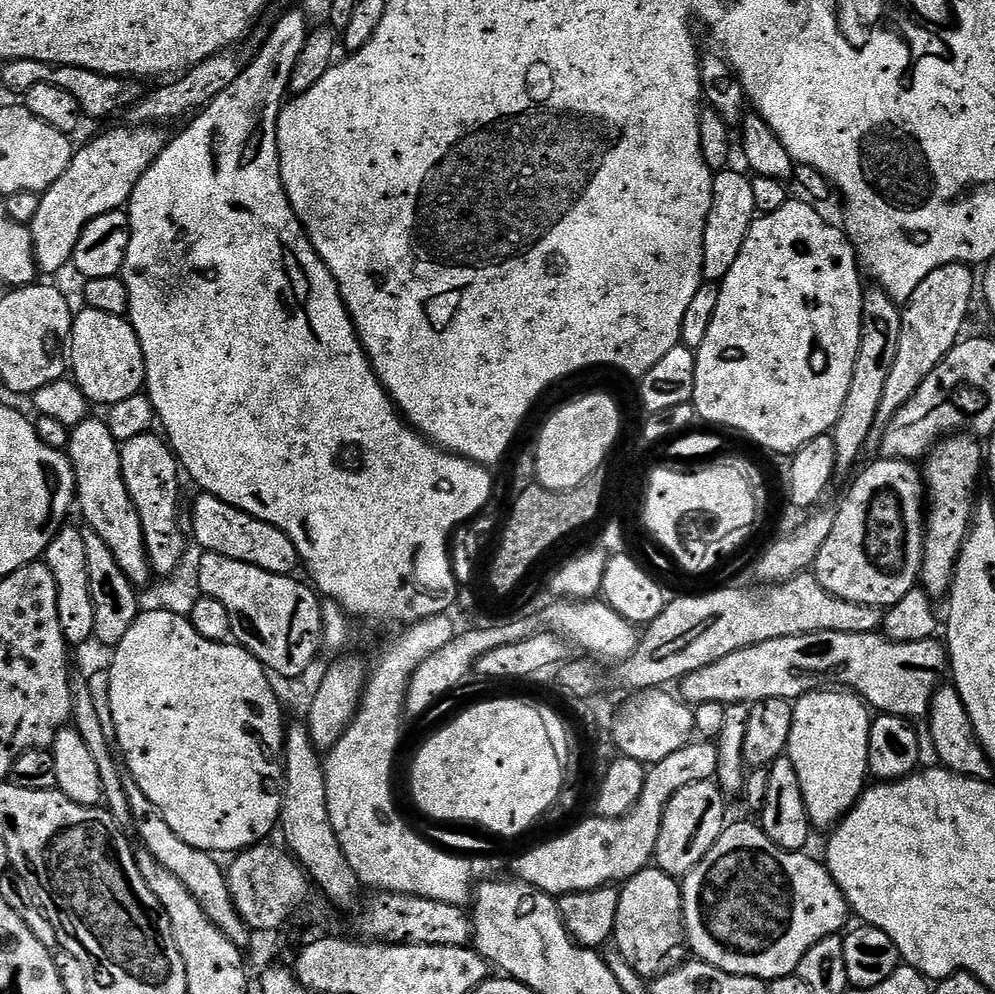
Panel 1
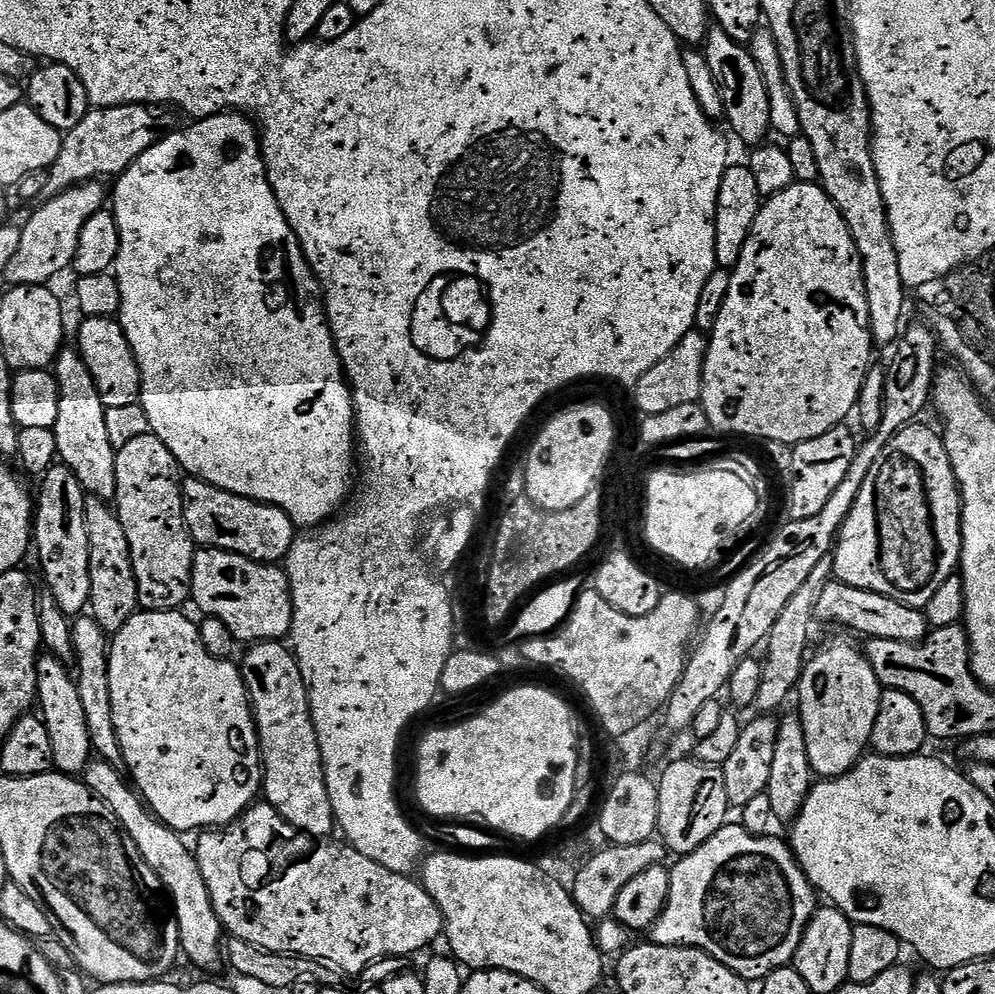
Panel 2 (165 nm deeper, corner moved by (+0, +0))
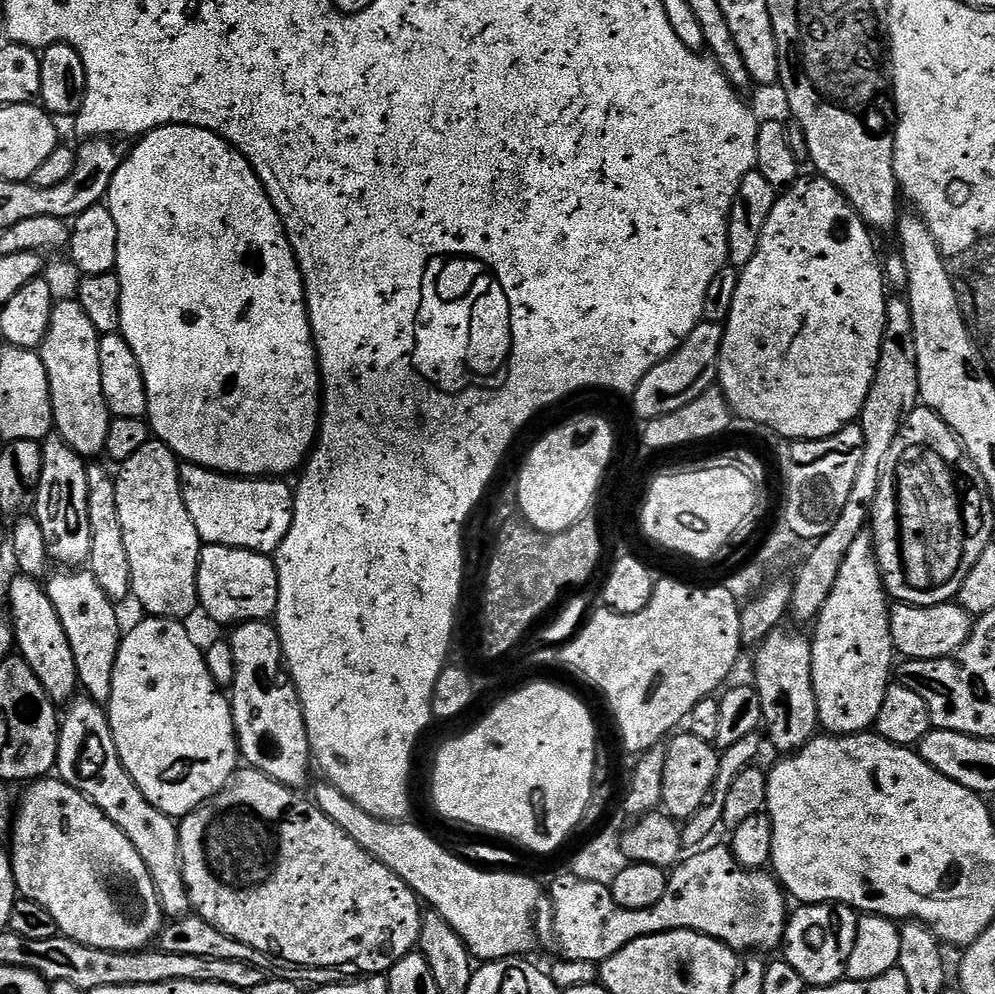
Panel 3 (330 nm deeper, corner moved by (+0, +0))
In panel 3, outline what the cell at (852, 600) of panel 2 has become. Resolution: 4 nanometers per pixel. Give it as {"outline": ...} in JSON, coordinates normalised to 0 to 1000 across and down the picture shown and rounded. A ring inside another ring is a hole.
{"outline":[[[904,606],[895,609],[892,622],[896,651],[915,664],[938,664],[960,658],[977,636],[978,621],[961,606],[939,610],[919,610]]]}

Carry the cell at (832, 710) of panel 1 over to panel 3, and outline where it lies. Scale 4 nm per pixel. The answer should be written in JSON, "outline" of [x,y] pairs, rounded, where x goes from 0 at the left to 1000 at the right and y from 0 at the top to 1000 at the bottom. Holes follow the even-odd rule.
{"outline":[[[864,538],[858,541],[850,556],[846,573],[842,573],[842,586],[838,586],[830,610],[826,610],[818,625],[820,637],[814,640],[818,702],[824,732],[829,737],[857,740],[860,736],[871,736],[879,729],[898,672],[893,615],[894,601],[884,582],[876,540]]]}

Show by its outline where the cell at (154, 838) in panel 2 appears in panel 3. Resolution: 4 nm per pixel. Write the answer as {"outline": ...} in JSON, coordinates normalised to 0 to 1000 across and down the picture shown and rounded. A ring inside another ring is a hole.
{"outline":[[[80,698],[67,709],[67,712],[68,717],[65,720],[63,717],[60,724],[60,745],[55,772],[59,784],[74,795],[78,795],[90,807],[94,807],[94,811],[98,811],[98,815],[103,815],[107,823],[111,823],[111,827],[115,827],[115,831],[119,831],[119,835],[123,835],[123,839],[127,839],[127,843],[135,847],[135,855],[143,859],[143,867],[147,867],[147,875],[151,875],[151,883],[155,883],[155,895],[159,895],[159,903],[166,923],[180,924],[190,921],[193,908],[181,878],[181,834],[178,826],[156,813],[145,802],[143,795],[139,795],[135,783],[131,783],[131,779],[123,771],[119,763],[119,755],[115,751],[106,709],[90,703],[87,698]]]}

